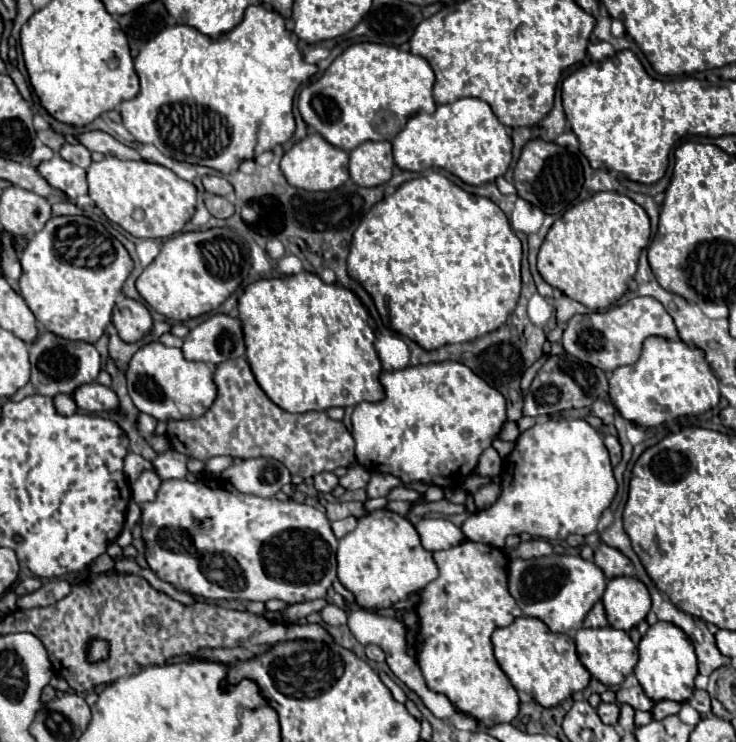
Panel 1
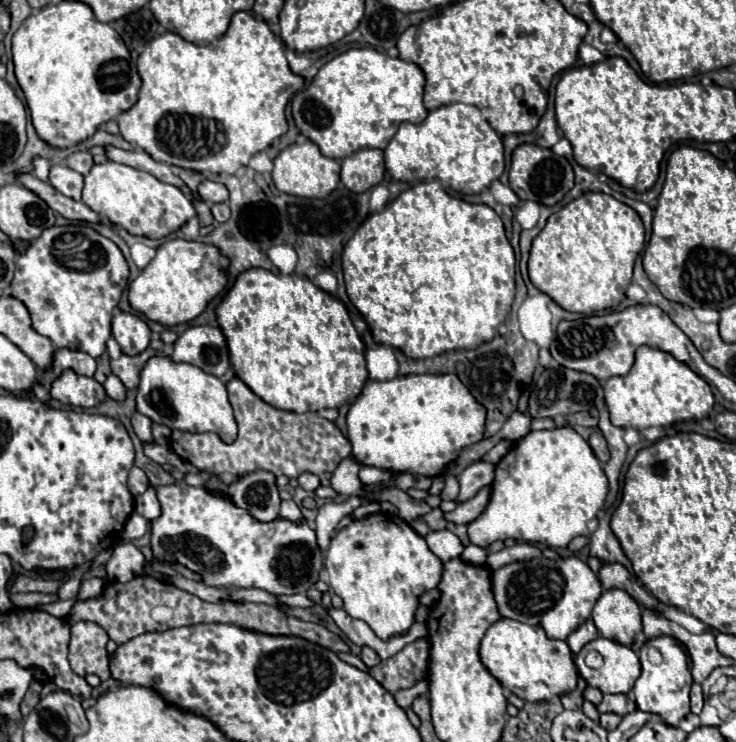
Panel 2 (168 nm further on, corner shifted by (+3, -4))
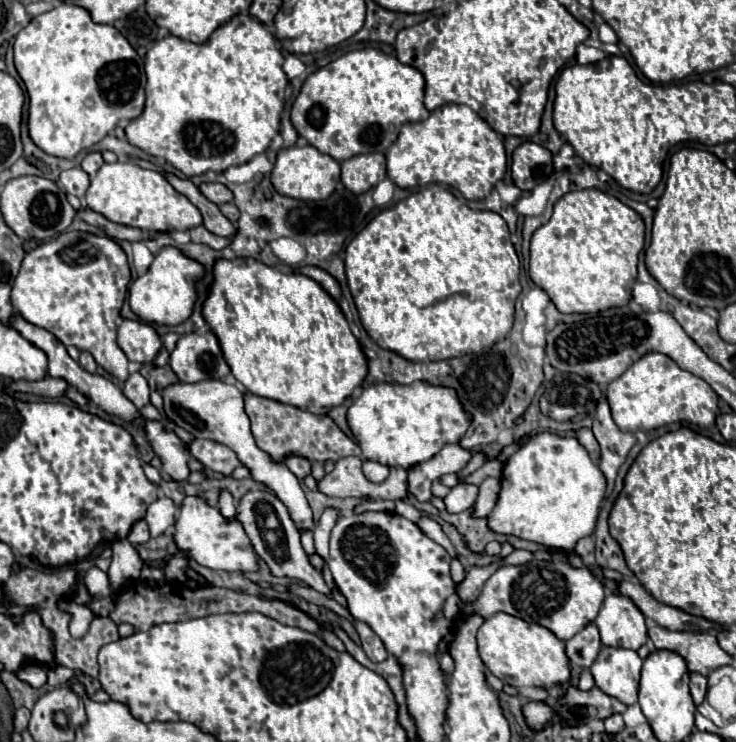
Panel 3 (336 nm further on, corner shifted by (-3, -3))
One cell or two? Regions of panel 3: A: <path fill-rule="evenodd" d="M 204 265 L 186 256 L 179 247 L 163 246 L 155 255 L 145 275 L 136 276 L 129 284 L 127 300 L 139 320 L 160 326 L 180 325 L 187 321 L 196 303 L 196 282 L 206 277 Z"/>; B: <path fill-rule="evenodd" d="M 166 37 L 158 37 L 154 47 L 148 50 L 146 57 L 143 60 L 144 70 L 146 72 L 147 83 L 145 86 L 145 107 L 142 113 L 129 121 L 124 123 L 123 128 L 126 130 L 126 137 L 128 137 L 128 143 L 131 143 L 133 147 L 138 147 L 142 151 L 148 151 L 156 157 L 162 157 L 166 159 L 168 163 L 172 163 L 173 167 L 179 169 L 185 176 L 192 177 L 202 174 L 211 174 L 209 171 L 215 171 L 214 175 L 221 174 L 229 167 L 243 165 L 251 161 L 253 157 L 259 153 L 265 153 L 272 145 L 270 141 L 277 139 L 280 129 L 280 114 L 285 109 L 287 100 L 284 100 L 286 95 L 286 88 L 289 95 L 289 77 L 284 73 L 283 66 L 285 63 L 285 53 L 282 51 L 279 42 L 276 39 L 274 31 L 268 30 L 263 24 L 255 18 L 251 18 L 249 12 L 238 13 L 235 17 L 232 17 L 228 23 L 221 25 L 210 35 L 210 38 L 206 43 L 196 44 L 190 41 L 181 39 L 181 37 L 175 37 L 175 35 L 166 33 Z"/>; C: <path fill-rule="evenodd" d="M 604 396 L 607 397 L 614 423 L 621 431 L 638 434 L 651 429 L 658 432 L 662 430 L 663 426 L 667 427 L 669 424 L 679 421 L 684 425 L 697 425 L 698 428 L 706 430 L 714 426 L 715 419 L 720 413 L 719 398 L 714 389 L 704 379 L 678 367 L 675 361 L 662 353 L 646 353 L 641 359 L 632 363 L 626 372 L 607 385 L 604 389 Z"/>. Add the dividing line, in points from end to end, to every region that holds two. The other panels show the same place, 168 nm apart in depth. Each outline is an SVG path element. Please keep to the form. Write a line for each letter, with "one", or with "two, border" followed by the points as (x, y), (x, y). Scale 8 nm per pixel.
A: one
B: one
C: one

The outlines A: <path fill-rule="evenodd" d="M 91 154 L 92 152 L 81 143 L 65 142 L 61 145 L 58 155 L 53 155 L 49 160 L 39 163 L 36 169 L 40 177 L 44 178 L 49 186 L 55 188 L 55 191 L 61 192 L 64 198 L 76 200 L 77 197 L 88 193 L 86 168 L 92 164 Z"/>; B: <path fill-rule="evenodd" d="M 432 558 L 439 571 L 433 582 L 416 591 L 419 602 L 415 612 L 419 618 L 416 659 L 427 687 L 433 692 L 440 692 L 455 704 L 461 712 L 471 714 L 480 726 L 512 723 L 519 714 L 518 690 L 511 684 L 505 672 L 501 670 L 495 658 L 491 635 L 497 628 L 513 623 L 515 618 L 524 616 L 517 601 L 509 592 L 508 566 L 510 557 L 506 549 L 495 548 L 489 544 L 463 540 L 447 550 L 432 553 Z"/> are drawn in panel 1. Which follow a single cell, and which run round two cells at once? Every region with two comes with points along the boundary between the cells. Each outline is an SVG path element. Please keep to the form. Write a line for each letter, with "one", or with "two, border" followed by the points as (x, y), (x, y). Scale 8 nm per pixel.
A: two, border (58, 155), (72, 163), (85, 169)
B: one

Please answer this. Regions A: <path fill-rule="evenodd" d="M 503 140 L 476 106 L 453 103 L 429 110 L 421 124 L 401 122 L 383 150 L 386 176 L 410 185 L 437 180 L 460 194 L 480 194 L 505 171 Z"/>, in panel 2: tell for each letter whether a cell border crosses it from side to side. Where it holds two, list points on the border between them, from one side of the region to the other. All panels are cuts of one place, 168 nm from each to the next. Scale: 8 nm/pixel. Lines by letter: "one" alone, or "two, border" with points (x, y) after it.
A: one

